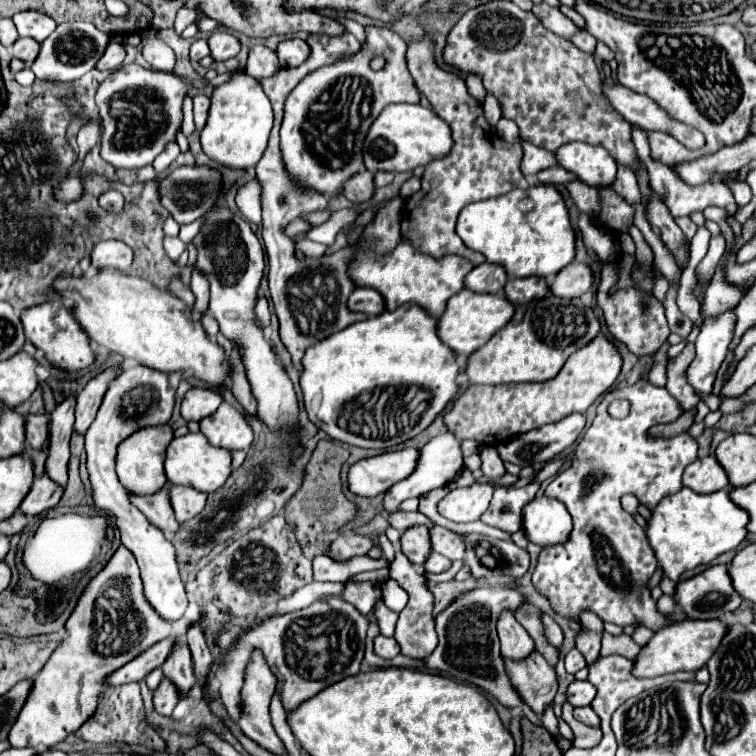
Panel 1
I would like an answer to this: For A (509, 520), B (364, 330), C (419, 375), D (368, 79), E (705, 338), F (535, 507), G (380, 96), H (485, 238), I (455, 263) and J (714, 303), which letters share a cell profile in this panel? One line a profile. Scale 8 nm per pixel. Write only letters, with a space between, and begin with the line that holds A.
A
B C
D G
E
F
H
I
J

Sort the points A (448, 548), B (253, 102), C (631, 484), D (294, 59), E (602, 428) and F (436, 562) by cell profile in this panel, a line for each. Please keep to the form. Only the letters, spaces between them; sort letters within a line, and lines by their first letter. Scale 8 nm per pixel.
A
B
C E
D
F

